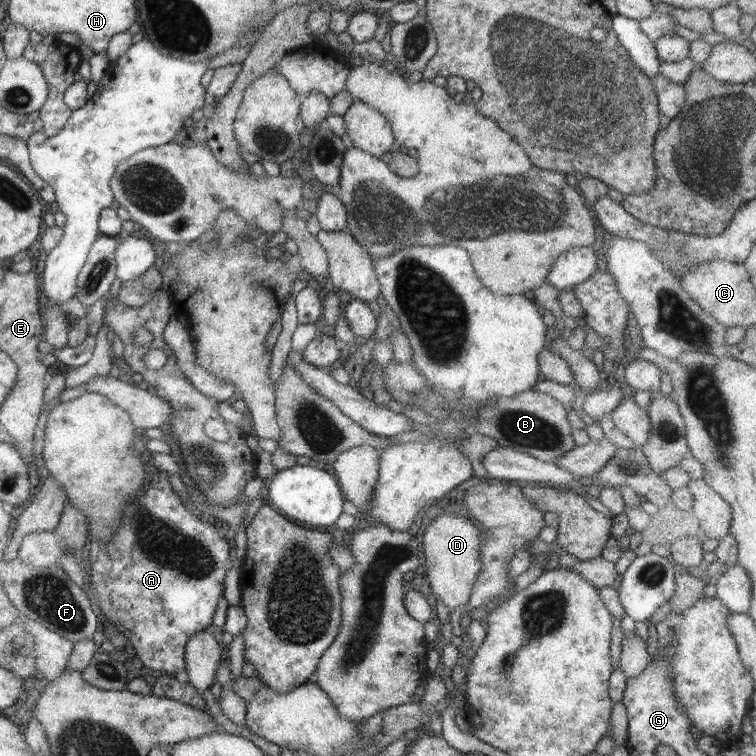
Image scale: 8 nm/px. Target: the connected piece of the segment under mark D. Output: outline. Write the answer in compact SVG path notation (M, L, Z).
M449 512L437 516L423 530L420 554L434 598L443 602L450 612L467 603L481 567L481 534L474 522Z

